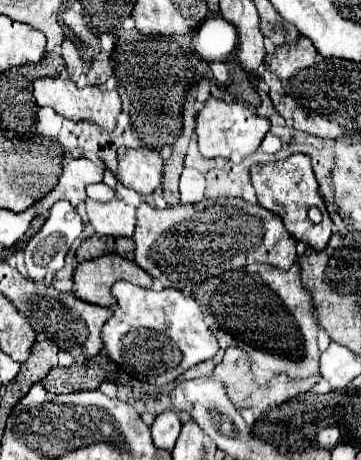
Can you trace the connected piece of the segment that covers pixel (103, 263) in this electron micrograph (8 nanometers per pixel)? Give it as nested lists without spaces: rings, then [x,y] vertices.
[[[116,254],[82,262],[76,268],[72,280],[74,280],[72,294],[76,298],[104,308],[116,306],[116,300],[110,292],[116,280],[128,280],[142,288],[150,288],[154,282],[154,278],[148,276],[148,272],[144,272],[132,260],[126,260]]]

